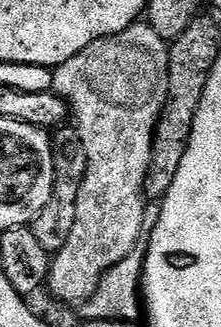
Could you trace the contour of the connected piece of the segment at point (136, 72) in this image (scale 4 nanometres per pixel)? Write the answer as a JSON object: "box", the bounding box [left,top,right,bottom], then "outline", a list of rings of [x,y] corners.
{"box":[46,24,171,307],"outline":[[[136,24],[130,26],[120,34],[114,34],[108,38],[97,40],[93,44],[89,44],[89,48],[85,48],[81,52],[77,52],[77,56],[73,56],[73,60],[65,60],[65,64],[54,67],[55,85],[54,93],[60,94],[67,101],[70,113],[75,118],[74,129],[77,131],[84,145],[85,154],[88,157],[88,170],[81,184],[80,196],[77,198],[77,218],[76,224],[73,225],[73,230],[69,234],[69,240],[65,246],[53,254],[51,260],[51,271],[47,274],[46,289],[51,290],[51,294],[59,302],[68,302],[69,305],[78,307],[80,304],[89,301],[91,297],[99,293],[99,285],[104,276],[111,268],[119,262],[126,259],[133,252],[135,245],[144,237],[145,226],[143,230],[143,221],[147,218],[147,206],[149,207],[149,199],[144,194],[145,180],[147,173],[151,167],[151,149],[155,143],[155,126],[159,123],[159,118],[163,114],[163,109],[167,106],[167,97],[169,96],[169,56],[171,51],[168,43],[163,41],[161,36],[157,36],[157,32],[151,26],[146,24]]]}

